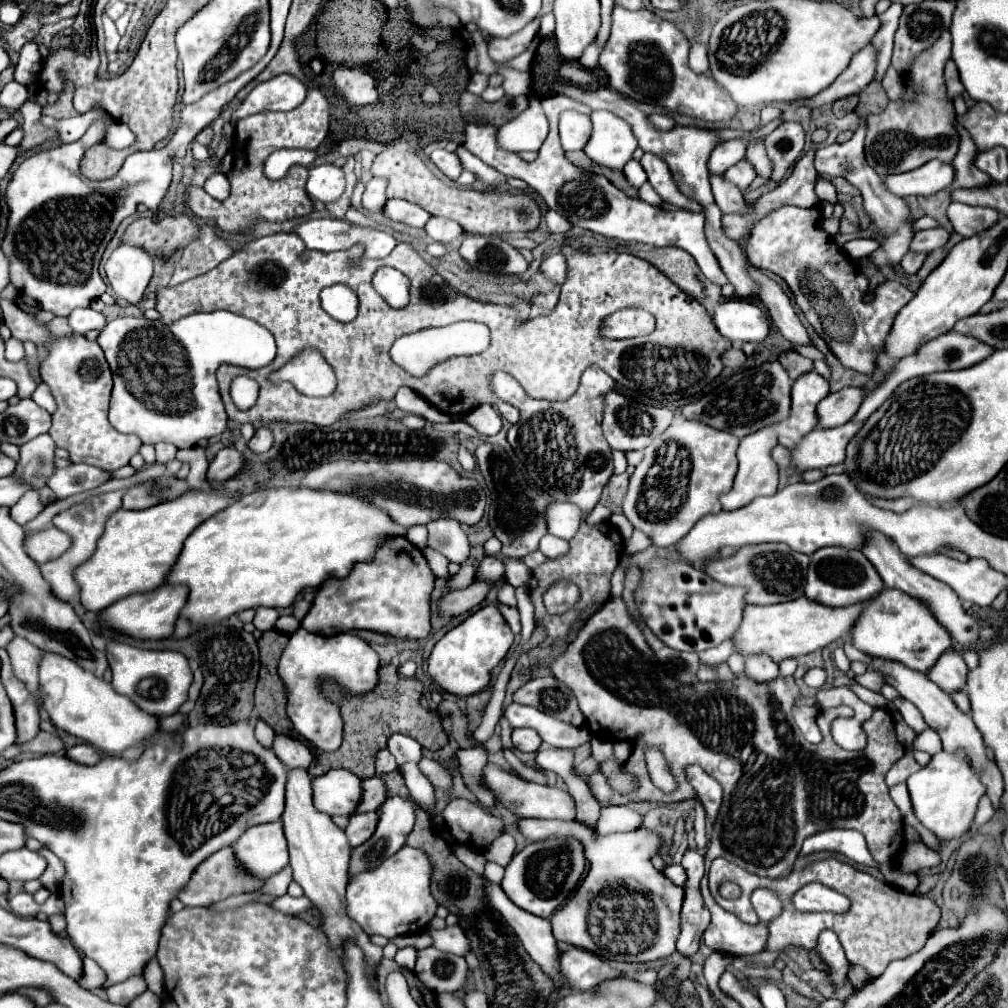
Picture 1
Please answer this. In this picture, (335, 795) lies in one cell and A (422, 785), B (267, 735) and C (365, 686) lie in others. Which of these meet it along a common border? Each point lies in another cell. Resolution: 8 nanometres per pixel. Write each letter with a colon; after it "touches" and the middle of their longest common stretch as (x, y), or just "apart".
A: apart
B: apart
C: apart

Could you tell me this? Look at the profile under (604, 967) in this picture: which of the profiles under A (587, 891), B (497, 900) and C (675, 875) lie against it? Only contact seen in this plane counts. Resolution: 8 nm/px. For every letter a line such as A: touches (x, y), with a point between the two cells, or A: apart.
A: touches (590, 951)
B: touches (559, 970)
C: apart

